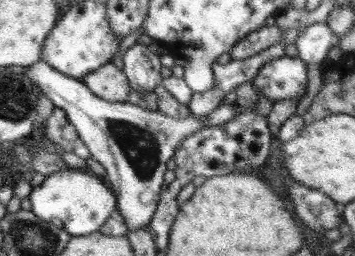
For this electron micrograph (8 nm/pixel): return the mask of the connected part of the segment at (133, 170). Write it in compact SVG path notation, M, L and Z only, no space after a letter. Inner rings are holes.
M41 61L29 67L22 67L23 73L51 103L67 114L74 125L79 139L90 151L90 157L99 161L107 171L106 182L114 191L116 209L124 217L128 231L145 228L155 213L160 191L164 186L164 175L168 171L167 162L177 147L188 135L203 128L222 126L235 117L237 103L219 105L207 117L187 117L177 119L159 111L149 111L137 102L110 103L97 97L82 79L69 77Z

